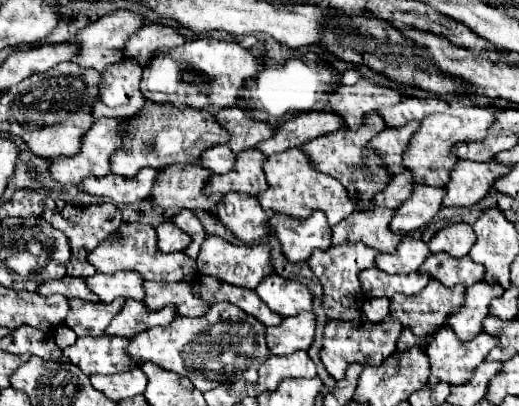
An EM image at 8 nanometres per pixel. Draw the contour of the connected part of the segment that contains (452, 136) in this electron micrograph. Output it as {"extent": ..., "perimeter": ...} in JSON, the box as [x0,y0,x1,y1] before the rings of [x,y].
{"extent":[405,106,493,186],"perimeter":[[[463,106],[453,108],[447,114],[433,114],[427,116],[419,130],[415,132],[409,150],[405,152],[405,168],[413,172],[413,178],[417,184],[431,184],[431,186],[445,186],[449,182],[449,174],[453,166],[459,162],[459,158],[453,154],[453,146],[457,142],[475,142],[483,140],[489,134],[489,128],[493,124],[493,108],[491,106]]]}

